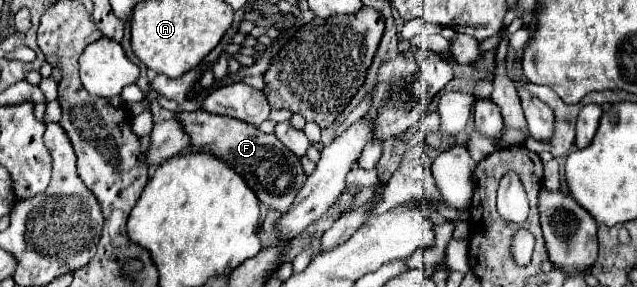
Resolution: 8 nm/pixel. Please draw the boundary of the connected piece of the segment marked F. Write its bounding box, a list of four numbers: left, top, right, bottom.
[175,110,305,212]

